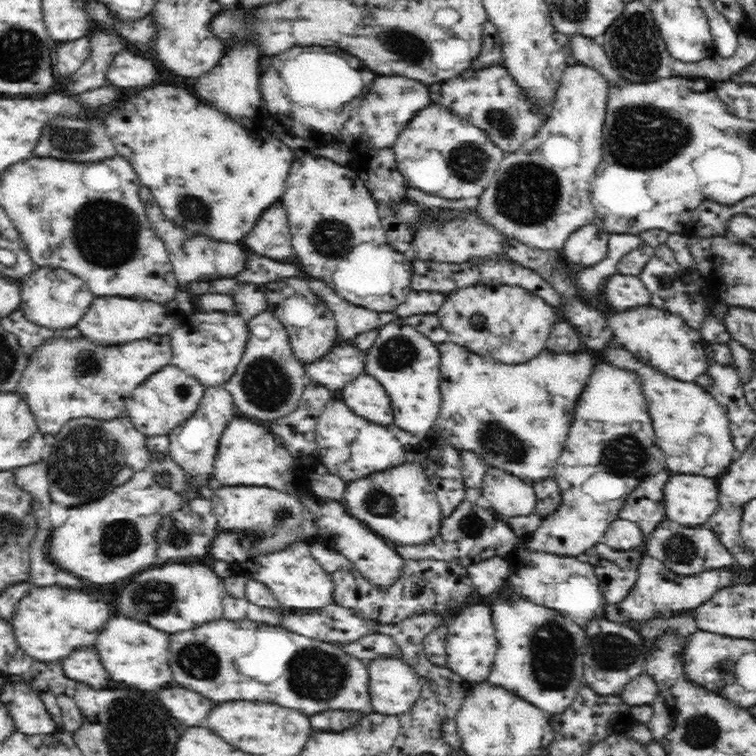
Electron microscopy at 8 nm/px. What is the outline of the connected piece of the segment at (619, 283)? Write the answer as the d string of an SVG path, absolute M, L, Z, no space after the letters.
M615 274L606 284L606 298L612 308L630 310L648 306L652 302L652 293L646 289L639 276Z

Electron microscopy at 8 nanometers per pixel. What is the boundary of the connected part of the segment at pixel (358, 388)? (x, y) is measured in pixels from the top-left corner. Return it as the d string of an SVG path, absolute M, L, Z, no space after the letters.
M360 375L341 388L340 394L358 416L388 427L394 424L395 416L391 398L382 386L373 376Z

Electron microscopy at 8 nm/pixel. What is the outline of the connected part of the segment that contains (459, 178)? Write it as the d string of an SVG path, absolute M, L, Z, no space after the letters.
M430 106L406 125L394 144L398 170L410 187L434 196L458 200L480 196L504 160L504 152L485 130L460 120L444 106Z

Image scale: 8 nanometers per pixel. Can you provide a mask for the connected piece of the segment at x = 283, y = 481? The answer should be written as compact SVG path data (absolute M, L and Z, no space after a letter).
M238 416L226 427L220 439L220 450L217 452L212 475L221 486L270 487L291 492L302 480L303 474L300 472L304 472L303 468L295 462L284 445L274 440L268 426L262 424L252 418Z

